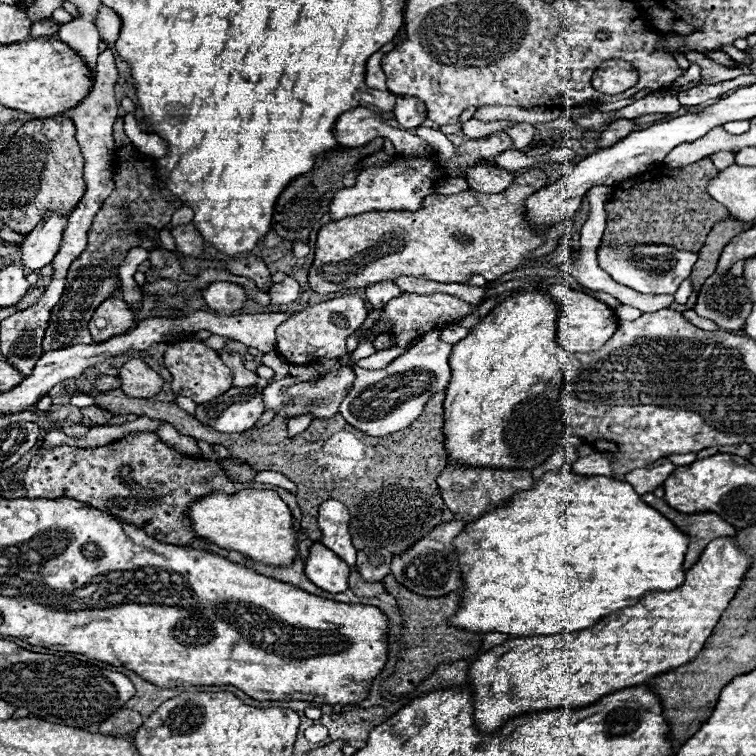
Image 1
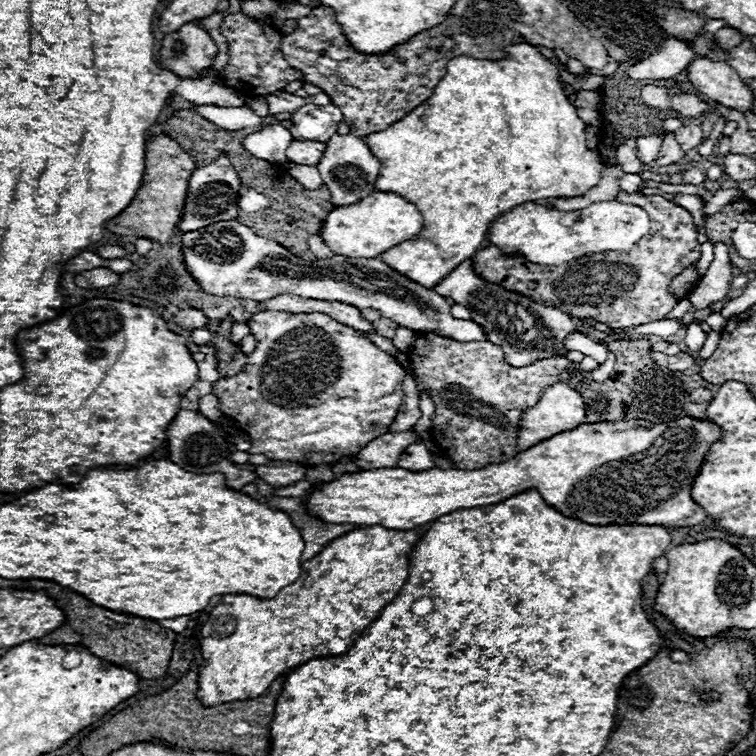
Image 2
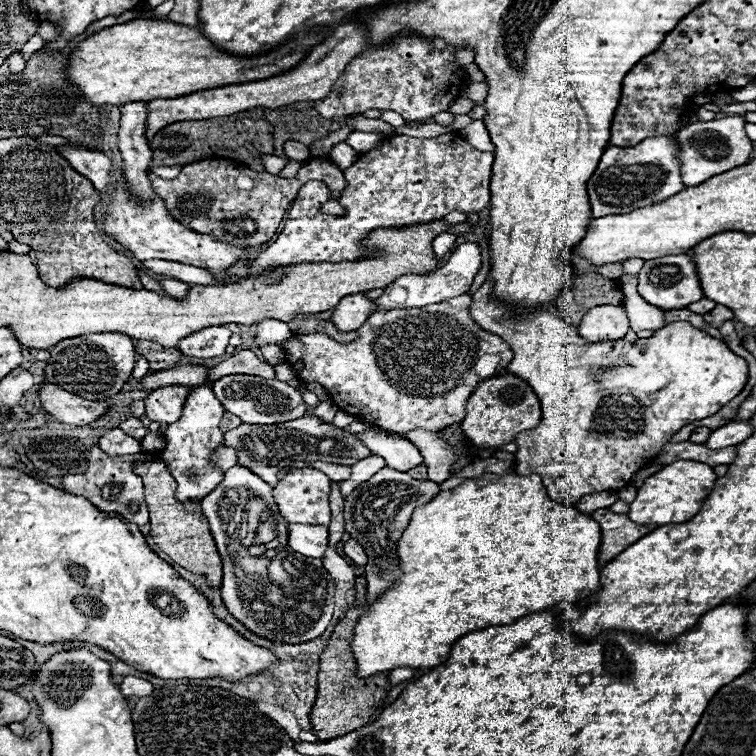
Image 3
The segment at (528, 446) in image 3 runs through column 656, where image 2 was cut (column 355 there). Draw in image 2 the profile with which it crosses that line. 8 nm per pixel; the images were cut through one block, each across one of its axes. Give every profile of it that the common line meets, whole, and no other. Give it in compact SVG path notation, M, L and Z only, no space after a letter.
M266 310L254 314L248 324L252 324L250 332L258 340L254 352L248 356L248 366L240 374L220 378L212 384L218 408L252 440L258 440L252 442L248 454L263 454L270 460L290 460L304 466L332 464L342 456L354 456L368 440L388 432L386 426L392 424L404 396L402 380L406 370L396 358L372 344L362 332L332 320L322 312L292 314Z

